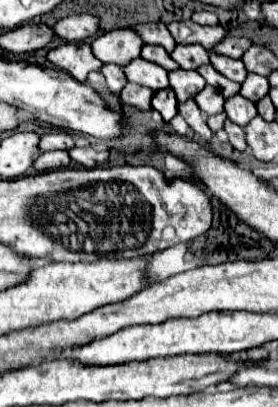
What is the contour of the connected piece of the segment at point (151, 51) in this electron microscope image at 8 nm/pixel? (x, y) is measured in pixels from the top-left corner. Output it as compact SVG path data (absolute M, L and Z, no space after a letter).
M143 45L141 57L147 59L147 61L151 61L151 63L157 63L157 65L165 67L167 71L177 69L177 63L169 57L169 53L167 53L163 47L157 47L157 45Z

